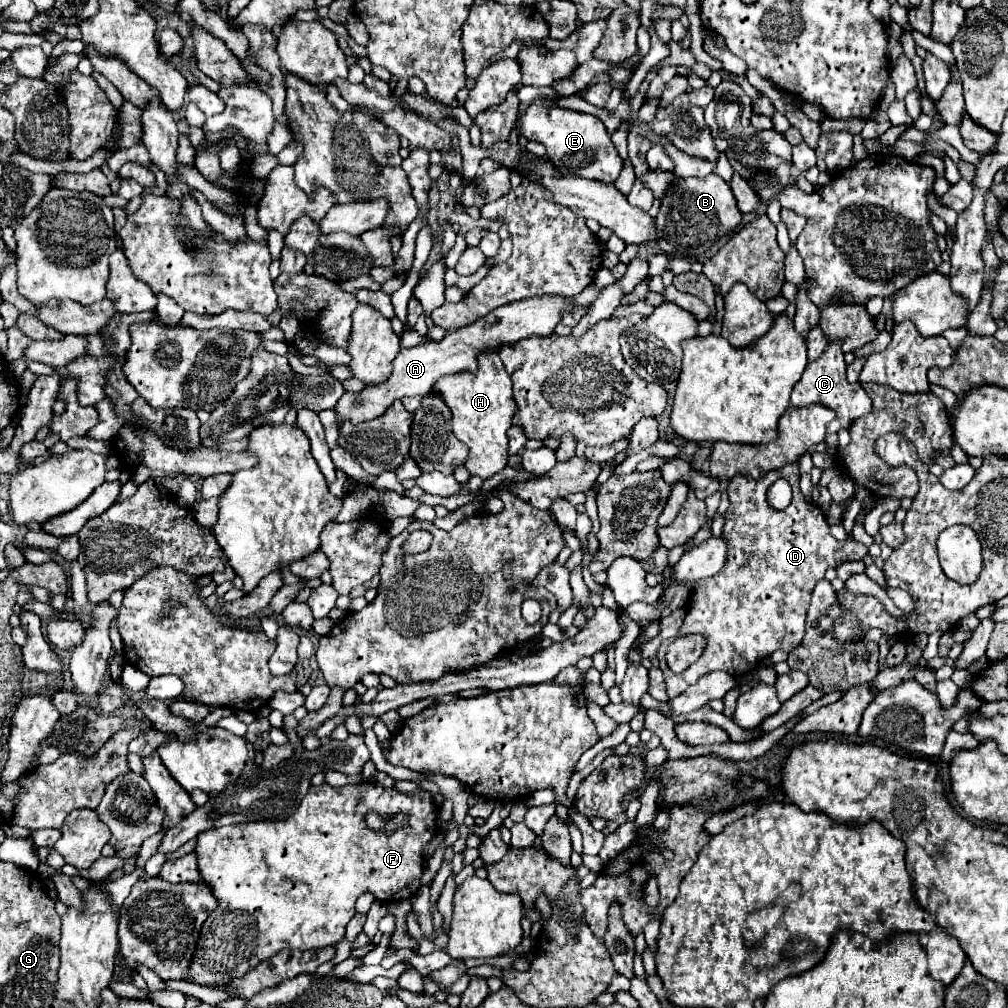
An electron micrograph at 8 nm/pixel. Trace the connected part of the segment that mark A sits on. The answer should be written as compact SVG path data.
M595 283L585 287L585 291L581 291L579 295L541 295L541 297L529 297L529 299L521 299L503 307L497 307L495 311L487 313L485 317L481 317L479 321L475 321L473 325L455 329L453 333L447 333L441 341L427 341L423 345L417 347L409 347L409 349L401 349L399 355L393 359L393 373L385 383L379 385L369 385L365 387L359 395L357 393L345 393L337 405L335 405L335 413L337 413L337 423L341 425L343 421L351 421L351 423L361 423L361 421L371 421L379 415L383 415L387 411L387 407L403 397L413 397L413 395L425 395L429 391L429 387L433 387L433 383L437 379L441 379L443 375L449 373L461 373L461 371L477 371L477 359L481 353L485 351L499 351L501 345L505 347L505 343L517 343L521 339L527 337L549 337L557 323L561 321L563 313L571 311L573 307L589 307L595 303L597 295L601 295L603 287L597 287Z

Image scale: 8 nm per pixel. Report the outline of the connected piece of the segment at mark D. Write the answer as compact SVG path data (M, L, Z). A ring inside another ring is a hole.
M795 463L769 471L761 479L747 479L743 475L737 475L729 481L727 487L729 493L729 509L725 513L725 525L723 525L723 539L727 543L727 561L723 569L709 579L703 579L701 583L695 585L689 605L687 605L687 615L685 621L679 629L679 635L687 633L701 633L707 639L703 655L685 671L673 673L665 661L665 649L673 639L667 639L661 643L657 657L661 661L661 671L665 675L667 683L667 695L669 699L681 695L687 687L697 683L699 677L713 673L713 671L725 671L729 675L745 675L757 669L757 665L767 659L773 651L793 651L797 645L801 645L801 639L805 637L805 615L809 609L809 599L813 595L813 587L817 581L825 577L825 571L829 567L839 567L847 559L863 559L867 555L867 547L859 541L837 541L829 533L829 525L825 519L825 513L819 509L819 505L805 501L803 493L799 491L799 467ZM777 479L787 479L793 487L793 501L785 509L775 509L769 507L767 503L767 489L773 485Z

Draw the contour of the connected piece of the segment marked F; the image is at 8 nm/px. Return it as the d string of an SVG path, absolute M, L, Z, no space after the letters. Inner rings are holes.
M327 783L309 789L309 793L301 799L297 811L287 817L285 821L251 821L251 823L241 823L241 825L233 825L233 827L219 827L219 829L207 829L201 831L197 835L197 863L199 863L199 873L201 873L201 881L205 881L205 885L211 887L215 899L217 899L217 907L211 911L209 919L205 919L199 939L197 939L197 947L189 965L189 981L197 983L197 985L229 985L233 979L247 975L253 967L257 967L257 963L269 959L271 955L277 955L283 949L299 949L299 951L311 951L311 949L321 949L327 945L337 945L343 935L345 935L345 925L349 923L349 919L355 915L355 901L363 891L371 891L375 893L375 897L382 902L398 902L411 899L419 889L419 879L425 867L425 855L423 849L425 845L433 839L433 835L437 833L437 819L439 819L439 811L437 805L431 803L431 797L427 791L419 791L415 795L401 795L395 787L381 787L375 783L355 783L355 785L345 785L345 787L331 787ZM373 809L375 813L407 813L409 815L409 827L407 829L399 829L393 835L383 835L383 833L375 833L367 827L365 823L365 813Z

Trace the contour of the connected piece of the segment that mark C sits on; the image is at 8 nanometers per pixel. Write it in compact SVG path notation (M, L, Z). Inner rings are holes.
M831 343L827 345L825 353L807 365L801 381L795 385L793 393L791 393L791 405L793 407L807 407L807 405L825 405L831 407L837 417L835 421L831 421L831 431L837 433L841 429L849 429L851 423L863 415L867 415L871 411L871 399L865 393L865 389L859 383L849 383L845 379L845 359L843 359L843 351L841 351L841 343Z

